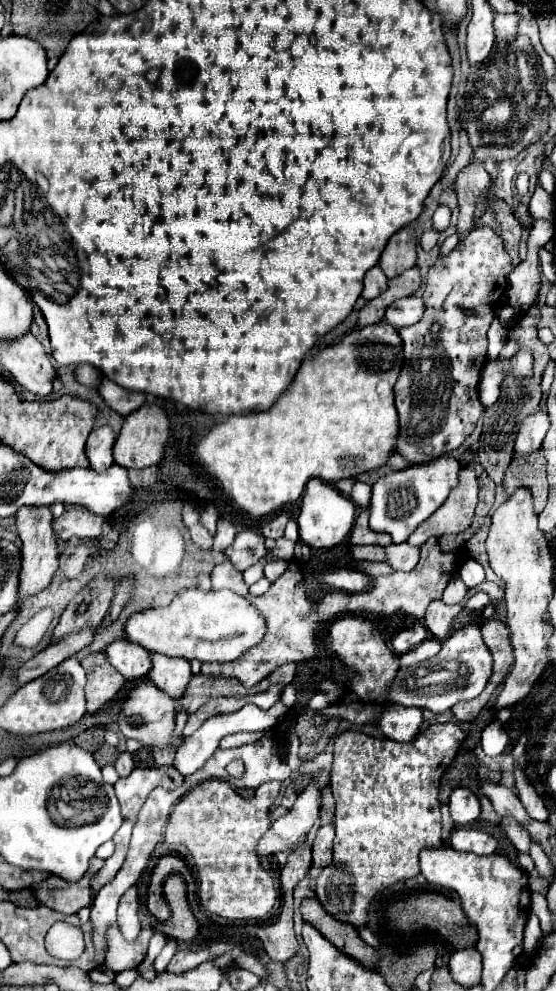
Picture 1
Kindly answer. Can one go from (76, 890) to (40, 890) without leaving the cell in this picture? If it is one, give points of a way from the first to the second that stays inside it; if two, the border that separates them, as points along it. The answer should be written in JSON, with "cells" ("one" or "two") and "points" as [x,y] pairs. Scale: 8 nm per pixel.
{"cells":"one","points":[[42,892]]}

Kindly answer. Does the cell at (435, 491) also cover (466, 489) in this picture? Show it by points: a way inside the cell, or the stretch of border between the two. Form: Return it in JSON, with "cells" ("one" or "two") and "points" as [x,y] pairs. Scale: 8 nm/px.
{"cells":"two","points":[[406,542],[407,538],[414,532],[414,529],[417,529],[418,525],[426,521],[446,501],[450,491],[458,484],[459,474],[464,464]]}

